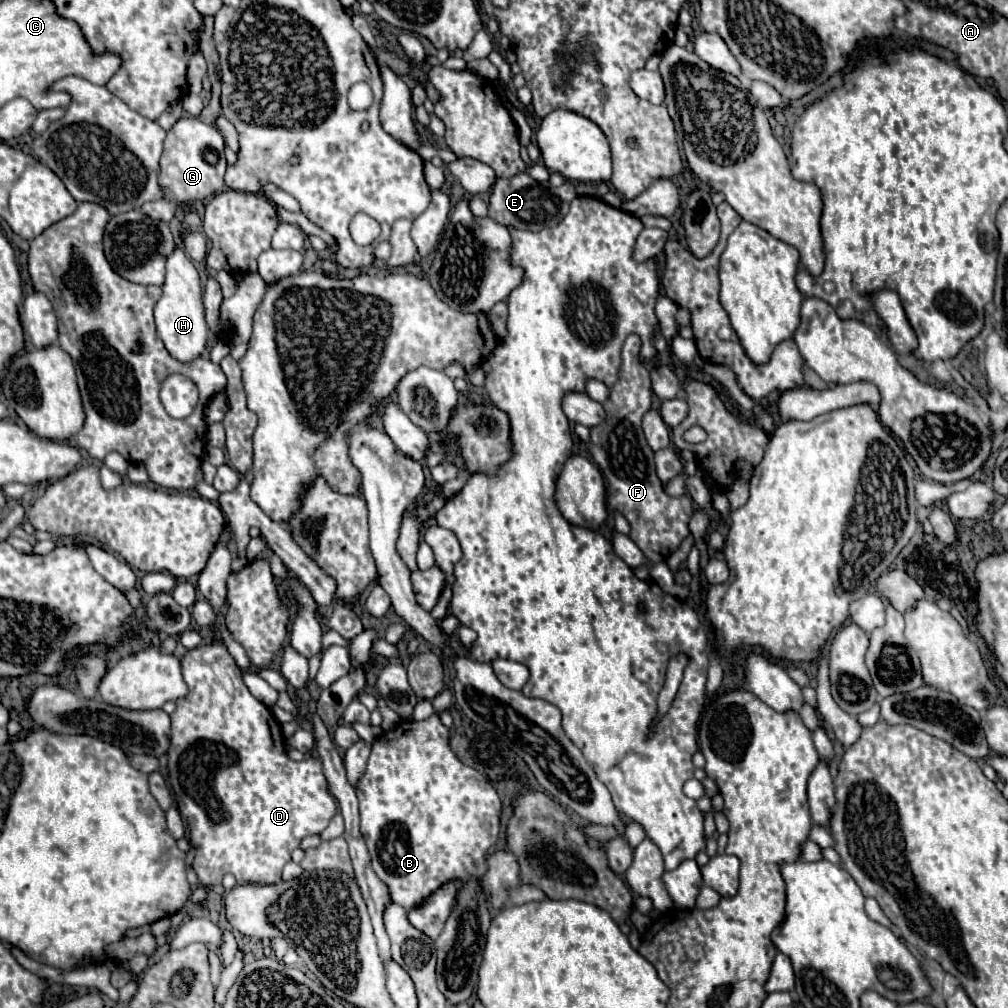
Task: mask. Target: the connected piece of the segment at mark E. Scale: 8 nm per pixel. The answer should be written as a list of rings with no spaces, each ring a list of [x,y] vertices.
[[[519,173],[511,179],[497,179],[491,187],[489,197],[489,217],[501,225],[513,225],[517,229],[541,231],[545,227],[555,227],[569,211],[569,203],[577,197],[575,185],[565,181],[561,187],[551,189],[549,185],[537,183],[529,173]]]

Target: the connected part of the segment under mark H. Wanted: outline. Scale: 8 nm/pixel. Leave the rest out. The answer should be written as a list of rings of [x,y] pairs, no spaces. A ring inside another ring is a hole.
[[[179,245],[165,259],[165,269],[167,269],[167,279],[163,283],[161,299],[155,305],[157,335],[175,359],[187,363],[205,351],[207,335],[209,335],[209,327],[205,323],[205,307],[203,307],[199,273],[197,273],[193,261],[185,255],[183,247],[179,247]]]

